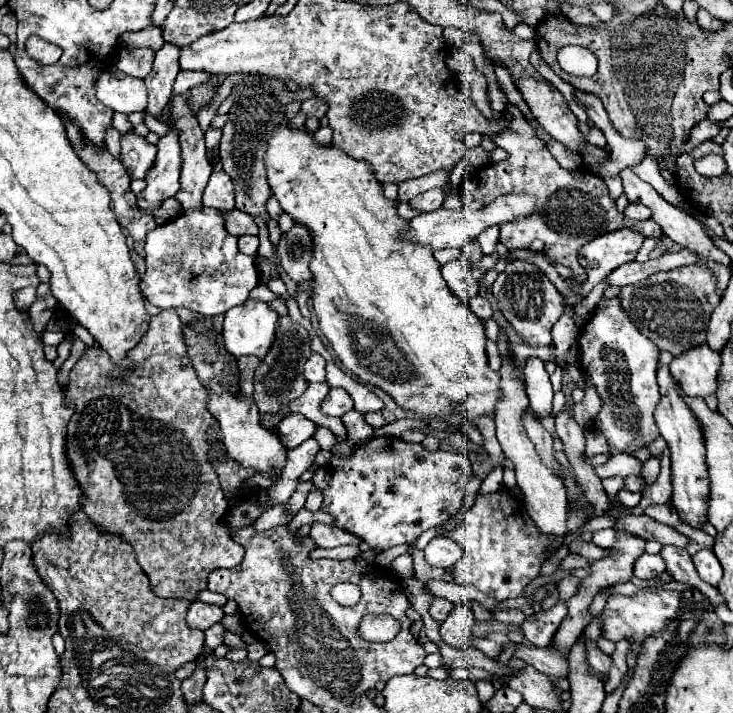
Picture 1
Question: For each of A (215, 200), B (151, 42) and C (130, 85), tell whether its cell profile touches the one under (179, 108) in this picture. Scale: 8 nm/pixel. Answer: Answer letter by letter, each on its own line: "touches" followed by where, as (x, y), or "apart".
A: touches (205, 185)
B: apart
C: apart

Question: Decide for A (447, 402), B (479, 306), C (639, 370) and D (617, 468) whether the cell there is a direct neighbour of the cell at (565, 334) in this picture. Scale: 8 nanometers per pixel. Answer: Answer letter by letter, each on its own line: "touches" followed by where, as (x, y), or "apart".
A: apart
B: apart
C: touches (578, 336)
D: apart

